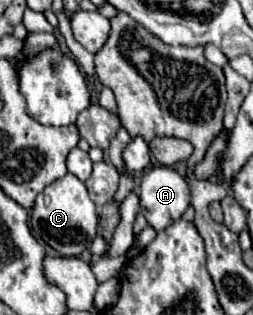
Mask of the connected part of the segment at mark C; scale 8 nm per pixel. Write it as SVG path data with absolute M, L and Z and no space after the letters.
M66 174L64 178L58 178L56 182L48 184L36 196L30 224L34 236L44 240L62 256L82 256L98 234L98 210L90 200L84 182L80 182L74 174Z

